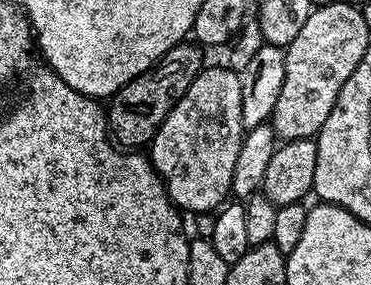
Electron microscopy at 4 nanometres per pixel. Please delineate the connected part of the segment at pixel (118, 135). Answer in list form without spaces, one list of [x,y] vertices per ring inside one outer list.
[[[182,41],[169,50],[151,69],[135,77],[107,103],[107,122],[110,136],[122,148],[141,149],[153,142],[156,131],[163,125],[164,119],[172,111],[188,87],[195,81],[203,68],[202,48],[193,41]]]

